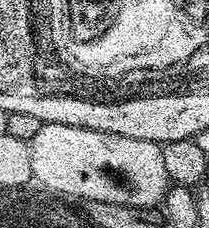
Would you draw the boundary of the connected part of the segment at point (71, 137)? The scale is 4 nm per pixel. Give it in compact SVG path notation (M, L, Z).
M44 123L40 127L40 131L36 131L36 135L29 141L30 150L32 151L32 171L34 172L33 180L39 181L43 185L43 190L51 189L51 194L63 193L63 198L72 199L70 197L82 197L83 202L99 201L100 203L120 203L124 207L136 207L137 209L153 210L161 206L165 199L166 191L172 182L168 175L168 171L164 167L164 155L162 154L162 145L157 141L149 141L148 139L128 139L128 135L112 135L104 131L92 131L84 127L72 127L64 123Z

